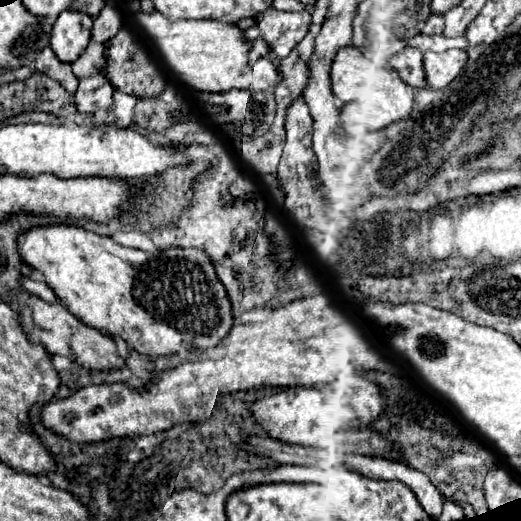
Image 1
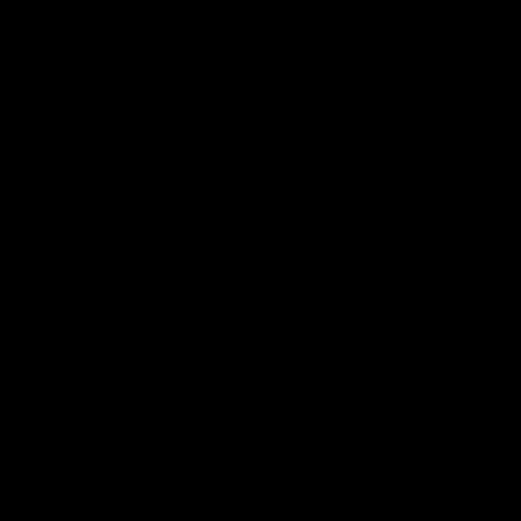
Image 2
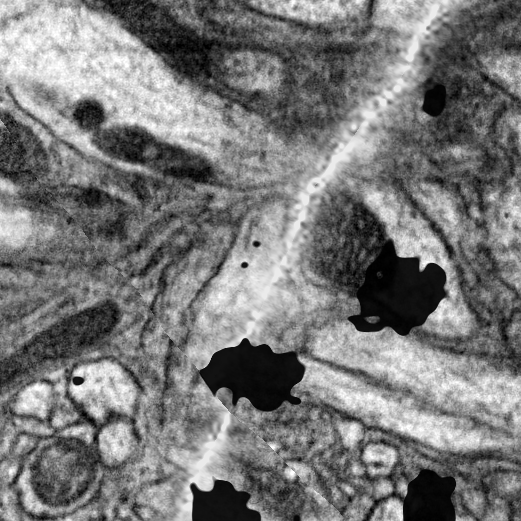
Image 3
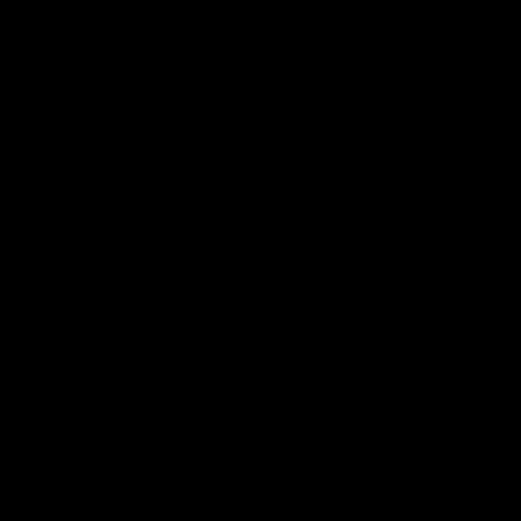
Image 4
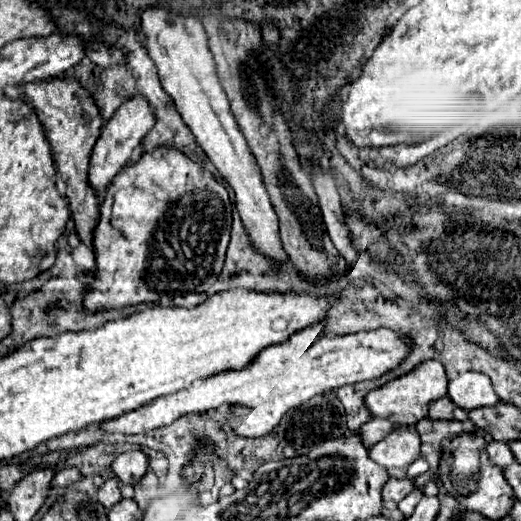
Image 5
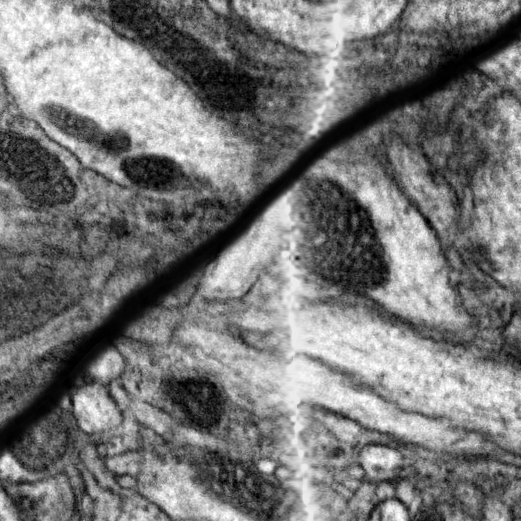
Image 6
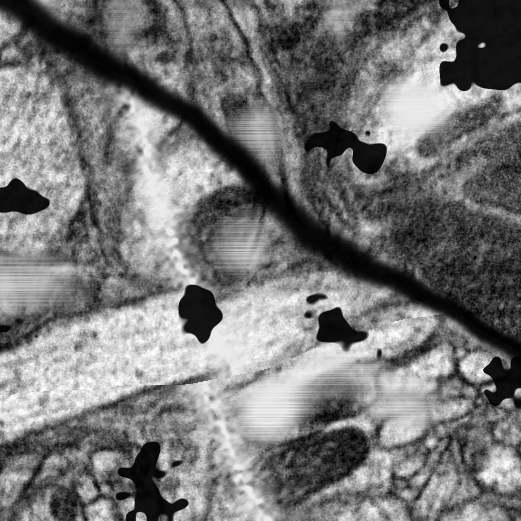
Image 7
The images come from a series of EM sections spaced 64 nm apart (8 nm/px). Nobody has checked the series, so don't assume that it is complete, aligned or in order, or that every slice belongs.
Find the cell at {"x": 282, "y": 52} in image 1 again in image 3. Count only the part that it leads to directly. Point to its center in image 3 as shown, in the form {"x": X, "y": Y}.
{"x": 161, "y": 496}

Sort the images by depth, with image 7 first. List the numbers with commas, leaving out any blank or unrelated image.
7, 5, 6, 3, 1

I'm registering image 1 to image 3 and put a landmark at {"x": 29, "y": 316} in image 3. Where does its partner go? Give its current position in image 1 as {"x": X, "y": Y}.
{"x": 467, "y": 148}

